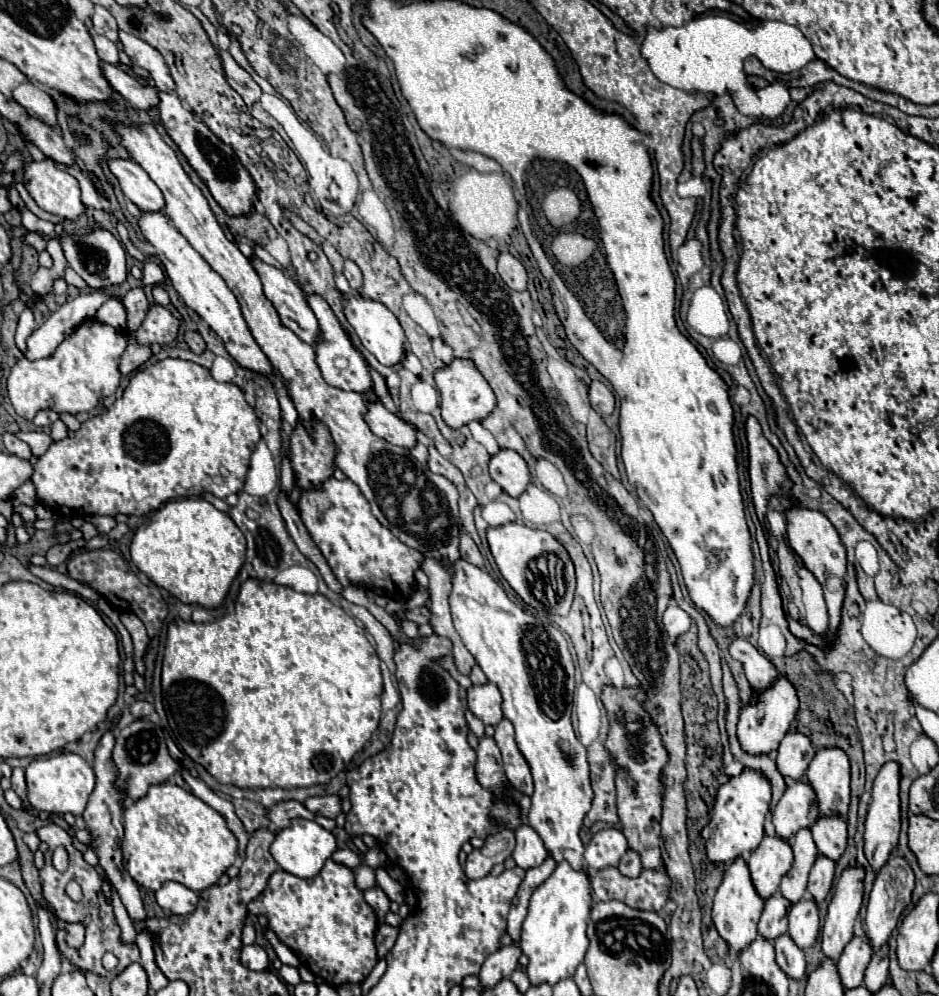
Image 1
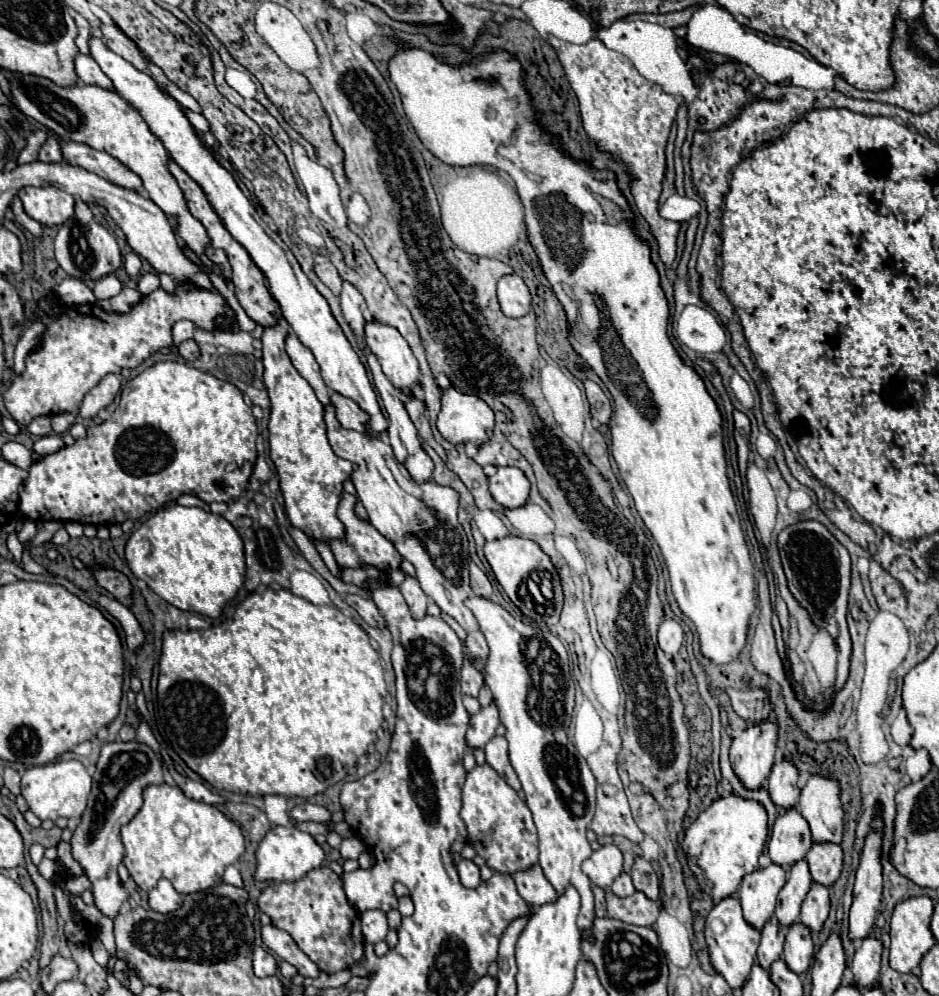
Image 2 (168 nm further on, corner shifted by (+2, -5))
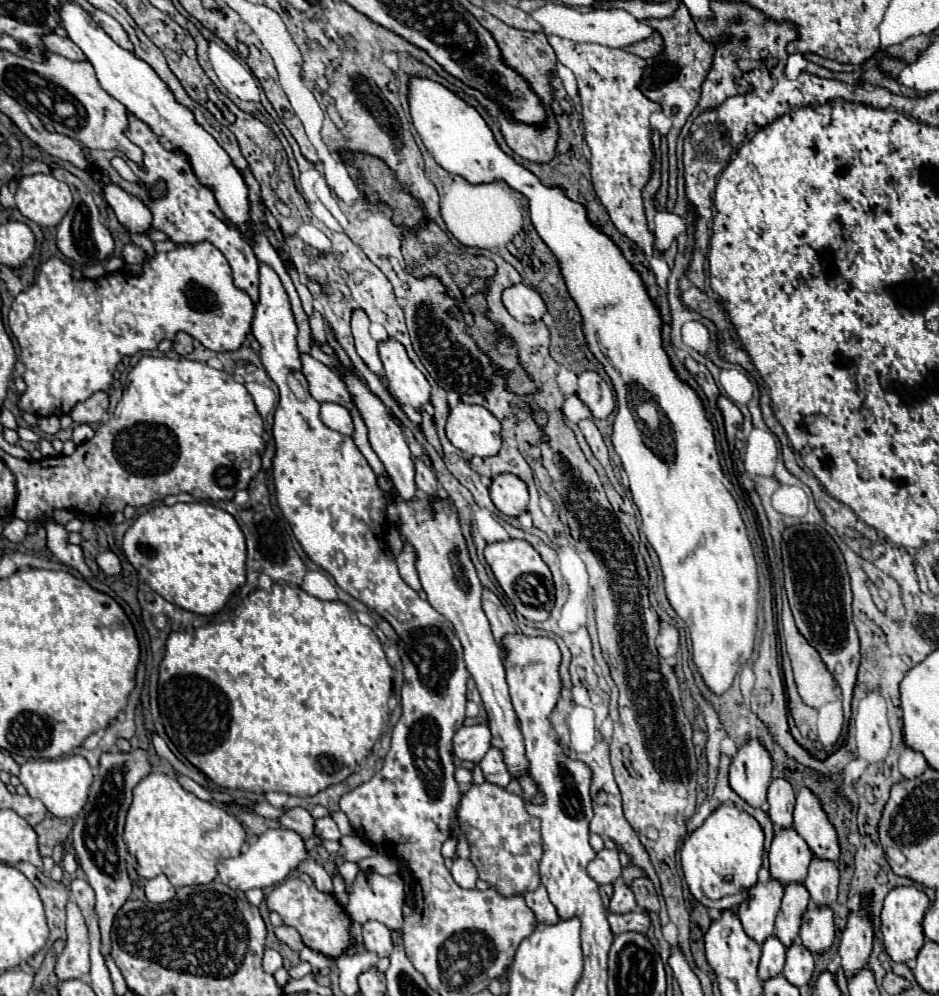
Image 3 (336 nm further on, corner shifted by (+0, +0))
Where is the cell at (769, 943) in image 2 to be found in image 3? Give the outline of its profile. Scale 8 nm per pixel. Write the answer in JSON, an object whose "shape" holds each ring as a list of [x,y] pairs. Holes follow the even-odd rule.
{"shape":[[[768,938],[762,944],[762,958],[760,958],[760,966],[758,966],[758,976],[762,980],[770,980],[770,978],[778,976],[784,968],[784,956],[786,956],[786,948],[782,946],[782,942],[778,938]]]}

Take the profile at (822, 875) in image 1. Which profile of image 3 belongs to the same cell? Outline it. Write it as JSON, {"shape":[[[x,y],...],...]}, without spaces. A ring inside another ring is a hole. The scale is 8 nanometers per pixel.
{"shape":[[[808,906],[802,928],[800,928],[800,942],[806,946],[812,954],[826,952],[834,942],[834,916],[832,908],[824,906]]]}

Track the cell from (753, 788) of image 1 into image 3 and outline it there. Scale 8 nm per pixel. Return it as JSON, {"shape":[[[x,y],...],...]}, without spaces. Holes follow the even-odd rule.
{"shape":[[[726,804],[714,810],[698,830],[688,834],[680,850],[680,864],[692,896],[706,908],[724,912],[738,908],[748,898],[748,890],[756,884],[762,866],[762,852],[764,834],[760,824],[736,806]]]}

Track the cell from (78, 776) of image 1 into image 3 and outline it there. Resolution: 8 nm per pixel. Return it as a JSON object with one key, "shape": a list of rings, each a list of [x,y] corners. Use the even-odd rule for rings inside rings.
{"shape":[[[66,756],[60,760],[32,760],[20,766],[18,778],[32,798],[44,802],[48,812],[58,818],[74,818],[86,804],[92,784],[92,768],[84,756]]]}

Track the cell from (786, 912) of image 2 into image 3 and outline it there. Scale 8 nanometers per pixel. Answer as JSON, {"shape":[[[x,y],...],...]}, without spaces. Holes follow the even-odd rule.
{"shape":[[[788,884],[784,888],[782,908],[776,918],[776,938],[790,948],[798,938],[798,930],[802,924],[802,914],[806,912],[810,894],[802,884]]]}

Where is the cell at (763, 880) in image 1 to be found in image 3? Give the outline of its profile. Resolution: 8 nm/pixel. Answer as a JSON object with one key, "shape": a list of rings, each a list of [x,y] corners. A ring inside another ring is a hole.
{"shape":[[[768,880],[766,884],[756,884],[748,892],[748,900],[740,904],[738,916],[744,926],[744,932],[758,944],[766,938],[774,936],[774,920],[780,910],[784,888],[776,880]]]}

